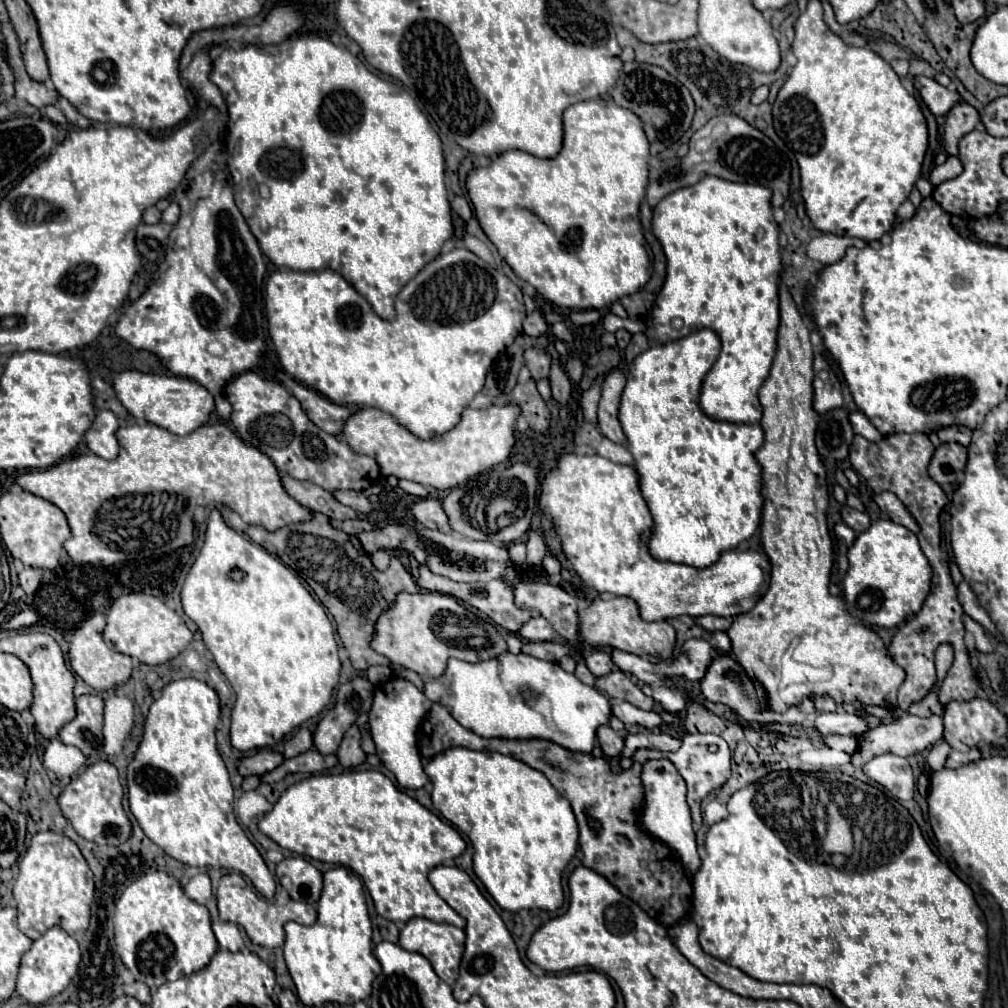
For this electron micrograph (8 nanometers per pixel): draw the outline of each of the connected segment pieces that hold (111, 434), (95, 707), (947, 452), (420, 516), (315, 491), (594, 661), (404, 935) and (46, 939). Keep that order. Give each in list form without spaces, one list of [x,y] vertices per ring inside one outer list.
[[[99,411],[91,429],[85,433],[87,447],[103,459],[109,459],[109,461],[115,459],[119,455],[117,429],[119,429],[119,421],[117,421],[115,413]]]
[[[83,695],[75,699],[77,717],[59,731],[65,745],[77,747],[89,761],[103,759],[103,699]]]
[[[943,443],[935,451],[935,455],[929,463],[929,475],[943,489],[953,491],[957,487],[953,483],[959,483],[965,463],[967,463],[967,449],[965,447],[961,447],[959,443]]]
[[[421,499],[413,505],[413,515],[419,523],[423,523],[427,529],[437,529],[443,533],[451,533],[451,525],[447,521],[447,513],[443,511],[441,503],[437,499]]]
[[[285,475],[283,477],[283,487],[287,489],[287,493],[297,503],[301,503],[303,507],[307,507],[311,511],[323,513],[323,515],[333,517],[333,519],[357,519],[359,517],[357,511],[353,511],[351,507],[341,505],[339,501],[335,501],[335,497],[329,491],[321,489],[315,483],[297,481],[297,479],[291,479],[291,477]]]
[[[598,649],[593,650],[589,655],[587,655],[585,663],[587,663],[589,671],[591,671],[593,675],[597,675],[597,677],[611,673],[613,667],[615,667],[613,661],[611,661],[611,655],[609,655],[609,652]]]
[[[413,917],[405,923],[405,927],[401,929],[399,935],[399,945],[407,951],[415,951],[415,953],[423,953],[423,957],[427,957],[435,969],[435,973],[447,981],[447,985],[455,985],[457,975],[459,975],[459,963],[461,963],[461,955],[465,949],[465,931],[457,929],[453,925],[447,923],[435,923],[429,919],[419,919]]]
[[[53,925],[47,933],[43,933],[39,939],[33,941],[31,949],[21,957],[21,967],[17,975],[17,993],[27,999],[31,1005],[41,1005],[49,1001],[51,997],[59,995],[77,973],[81,955],[79,955],[79,943],[63,931],[59,925]]]

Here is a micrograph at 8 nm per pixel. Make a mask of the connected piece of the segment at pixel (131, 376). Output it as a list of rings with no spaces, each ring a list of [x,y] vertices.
[[[123,371],[115,377],[113,387],[117,391],[119,401],[135,419],[145,419],[177,435],[193,433],[195,429],[199,429],[199,425],[205,425],[211,419],[211,413],[215,409],[213,395],[197,381],[185,377]]]

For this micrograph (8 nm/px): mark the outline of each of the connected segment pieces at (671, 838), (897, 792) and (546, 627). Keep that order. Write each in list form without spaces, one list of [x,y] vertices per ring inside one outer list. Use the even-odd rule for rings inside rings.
[[[667,759],[659,761],[647,761],[643,767],[643,785],[645,785],[645,809],[641,811],[639,823],[641,827],[655,839],[661,839],[667,843],[683,861],[683,865],[689,869],[689,873],[695,873],[701,865],[701,859],[697,855],[695,847],[695,831],[691,821],[691,811],[685,801],[685,781],[677,773],[675,765]]]
[[[891,753],[873,757],[869,763],[863,765],[863,773],[871,781],[877,781],[885,789],[889,789],[891,795],[898,801],[913,799],[915,777],[905,757],[897,757]]]
[[[543,617],[531,619],[529,623],[523,625],[523,629],[519,631],[519,635],[527,641],[553,641],[555,639],[555,629],[551,627],[551,623]]]

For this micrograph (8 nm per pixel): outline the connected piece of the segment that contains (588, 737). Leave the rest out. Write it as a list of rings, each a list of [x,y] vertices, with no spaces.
[[[505,653],[481,663],[449,659],[447,671],[439,679],[425,681],[423,693],[429,701],[445,705],[463,727],[479,737],[547,739],[581,753],[593,751],[597,727],[607,725],[613,715],[607,695],[581,683],[573,673],[563,671],[559,663],[525,653]]]

